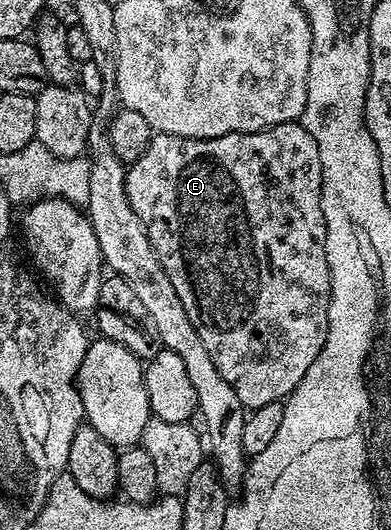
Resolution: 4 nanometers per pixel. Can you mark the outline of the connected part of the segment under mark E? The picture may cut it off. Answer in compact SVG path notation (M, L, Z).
M298 122L272 126L259 132L233 132L203 140L159 132L151 135L148 150L127 167L126 193L132 210L136 210L136 218L140 218L146 227L148 238L160 258L160 266L164 266L168 278L172 278L172 286L176 286L176 294L180 294L180 302L184 302L184 310L188 310L188 318L192 318L196 334L200 334L200 342L204 342L208 354L212 354L212 362L216 362L216 370L224 374L224 382L236 390L236 398L240 398L247 410L285 401L296 386L300 386L300 378L308 374L308 366L316 362L316 354L320 354L328 334L330 267L326 257L320 150L312 134L308 134Z

